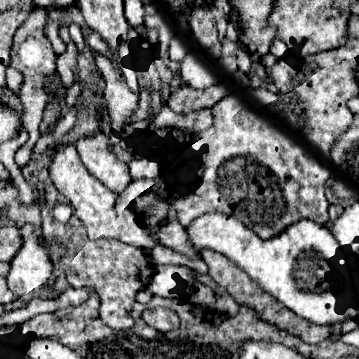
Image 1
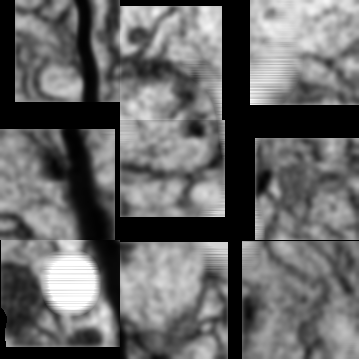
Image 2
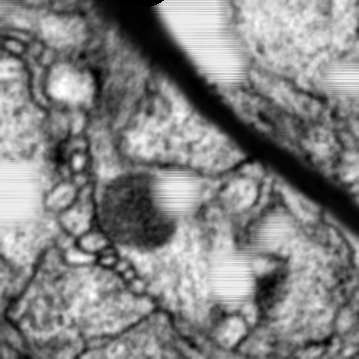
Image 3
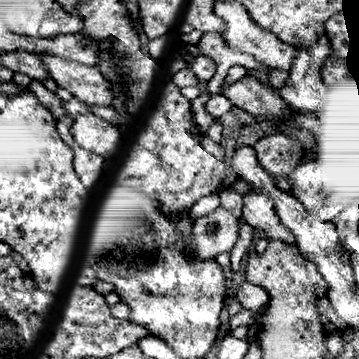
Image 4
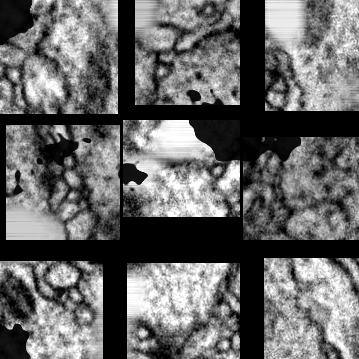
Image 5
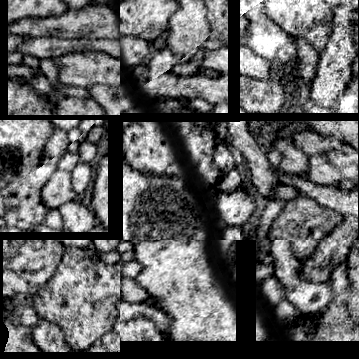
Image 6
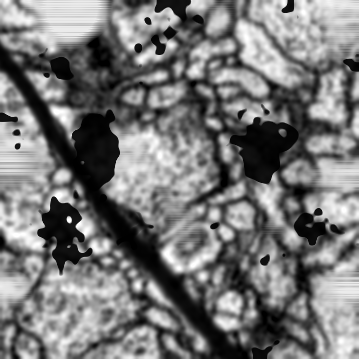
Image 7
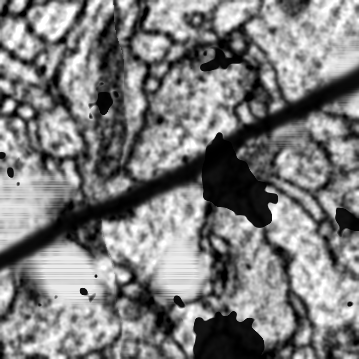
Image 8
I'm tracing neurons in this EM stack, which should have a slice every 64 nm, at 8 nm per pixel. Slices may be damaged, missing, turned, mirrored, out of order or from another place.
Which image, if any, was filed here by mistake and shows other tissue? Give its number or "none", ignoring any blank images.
1

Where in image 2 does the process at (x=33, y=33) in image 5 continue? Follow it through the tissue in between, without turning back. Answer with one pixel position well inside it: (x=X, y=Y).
(x=56, y=9)

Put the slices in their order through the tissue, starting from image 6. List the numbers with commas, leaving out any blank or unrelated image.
6, 7, 4, 3, 2, 8, 5

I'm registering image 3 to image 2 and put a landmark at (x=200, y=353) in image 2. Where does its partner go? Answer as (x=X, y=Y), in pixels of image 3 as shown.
(x=224, y=336)

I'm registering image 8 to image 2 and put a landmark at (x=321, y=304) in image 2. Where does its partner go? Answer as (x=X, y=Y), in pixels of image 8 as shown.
(x=307, y=265)

